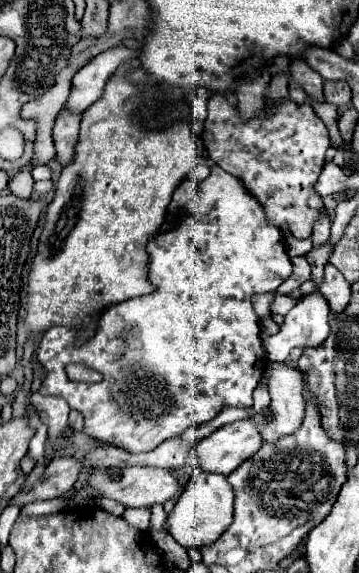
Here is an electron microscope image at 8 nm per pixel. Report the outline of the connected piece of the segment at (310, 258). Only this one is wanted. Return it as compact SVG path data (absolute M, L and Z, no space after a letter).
M327 240L327 242L321 244L321 246L313 246L313 248L305 254L307 262L311 264L311 276L315 278L317 288L319 288L319 284L321 284L321 280L323 280L323 266L329 262L331 252L333 252L333 242Z

